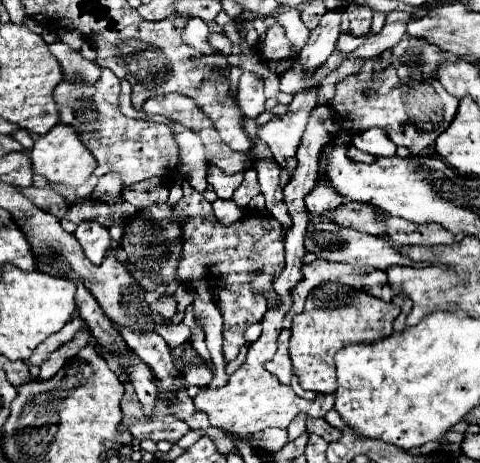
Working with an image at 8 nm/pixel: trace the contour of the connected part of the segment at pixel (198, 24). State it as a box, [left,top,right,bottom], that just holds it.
[183,17,211,53]

